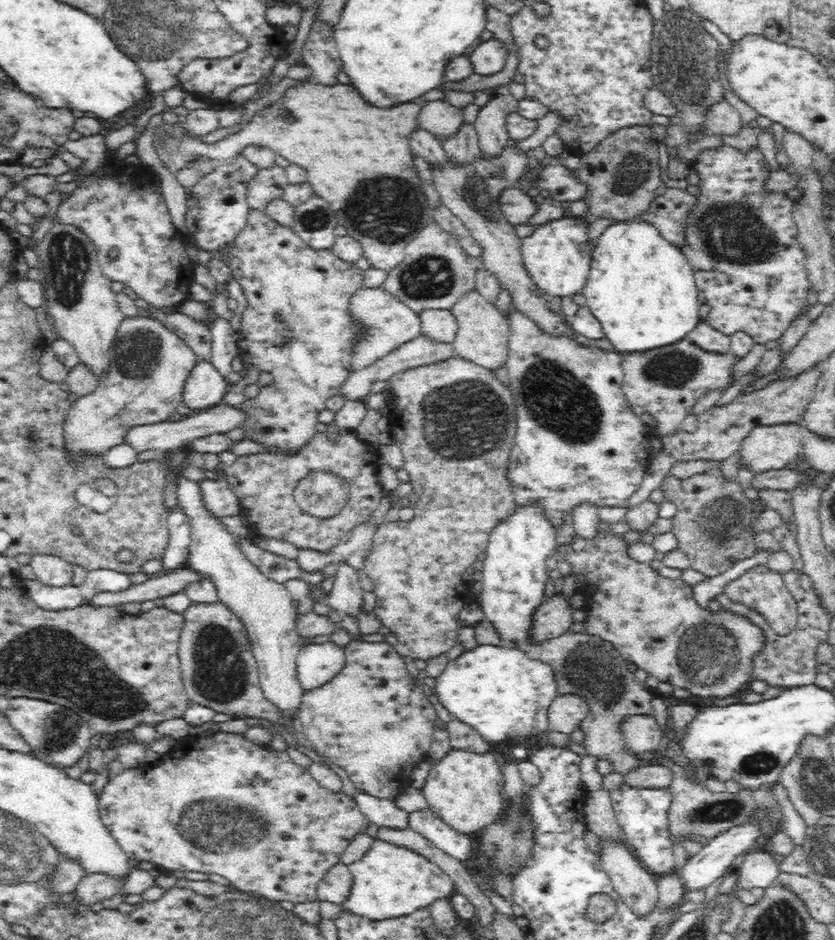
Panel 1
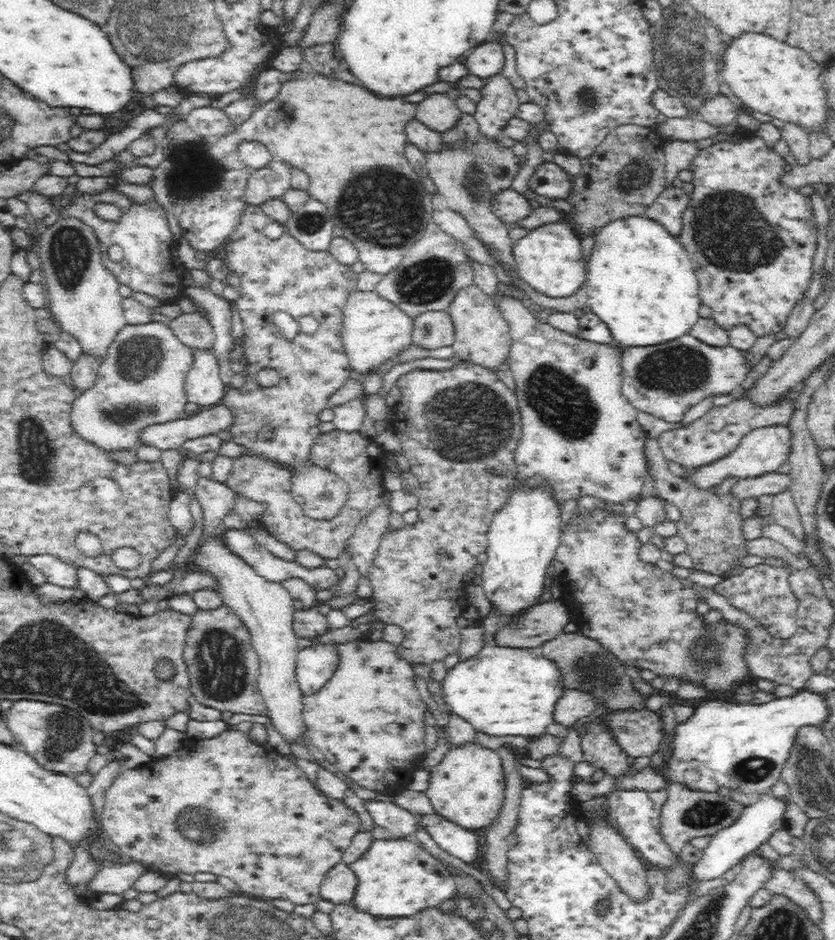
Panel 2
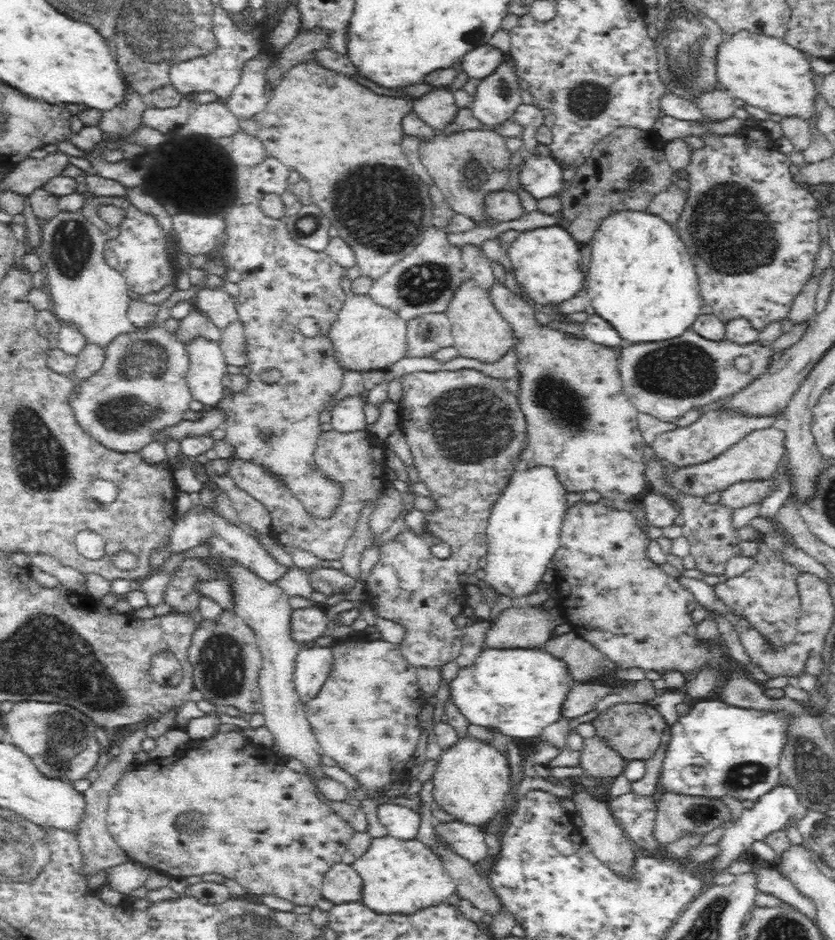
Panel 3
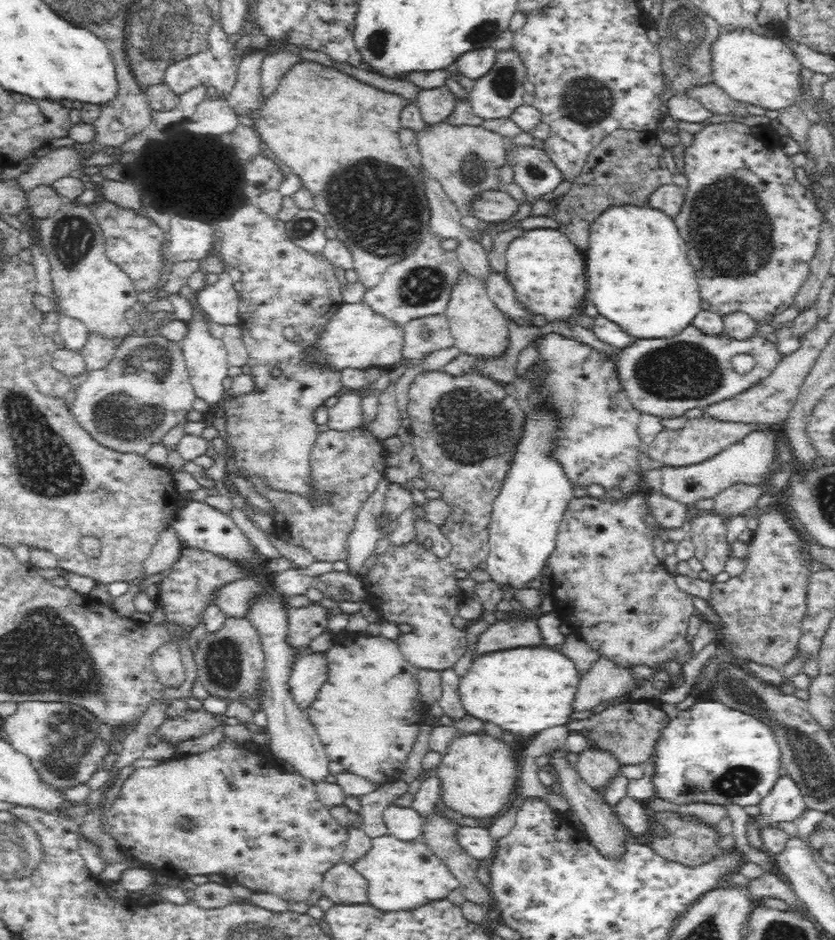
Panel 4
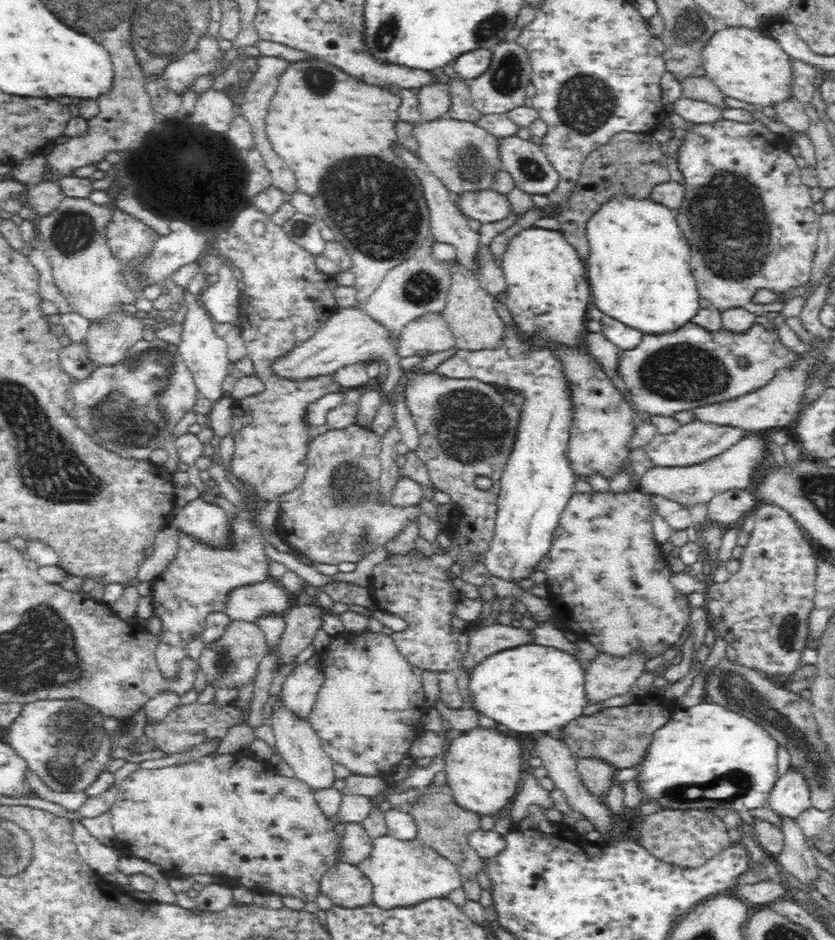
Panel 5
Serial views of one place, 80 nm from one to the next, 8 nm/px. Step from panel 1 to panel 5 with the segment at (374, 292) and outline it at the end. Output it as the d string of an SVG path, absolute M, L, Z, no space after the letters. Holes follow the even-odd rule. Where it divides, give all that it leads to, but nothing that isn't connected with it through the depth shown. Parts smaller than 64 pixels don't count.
M354 308L338 309L330 318L308 339L298 343L282 356L276 357L269 370L274 376L304 382L310 378L331 375L336 369L360 362L366 359L384 360L386 364L396 363L400 356L395 351L397 340L391 340L387 331L364 312Z

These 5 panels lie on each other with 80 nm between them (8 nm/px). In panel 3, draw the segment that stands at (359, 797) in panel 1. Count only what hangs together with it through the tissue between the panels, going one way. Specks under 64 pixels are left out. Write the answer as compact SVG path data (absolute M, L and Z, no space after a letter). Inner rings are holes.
M382 804L378 808L380 822L387 828L388 835L400 840L412 840L420 830L418 811L397 804Z

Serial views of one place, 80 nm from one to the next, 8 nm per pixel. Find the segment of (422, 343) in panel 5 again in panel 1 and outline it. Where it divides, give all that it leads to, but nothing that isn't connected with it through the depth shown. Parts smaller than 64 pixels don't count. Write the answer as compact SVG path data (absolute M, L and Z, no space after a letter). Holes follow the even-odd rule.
M427 309L418 318L421 324L419 336L444 344L451 344L455 339L457 322L450 309Z

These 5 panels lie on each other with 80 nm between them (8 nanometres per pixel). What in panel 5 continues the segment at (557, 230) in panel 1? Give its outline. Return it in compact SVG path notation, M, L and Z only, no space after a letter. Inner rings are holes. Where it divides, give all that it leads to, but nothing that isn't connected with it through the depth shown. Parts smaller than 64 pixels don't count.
M536 226L526 228L521 232L518 232L516 236L508 242L506 246L506 251L502 254L501 269L503 270L503 275L505 278L505 288L502 292L503 299L500 300L506 310L512 316L512 324L508 322L503 328L503 337L501 343L497 347L492 347L490 349L474 349L473 351L458 349L457 352L448 358L448 360L443 360L432 372L439 374L440 376L445 376L446 378L454 379L464 379L464 380L479 380L486 384L490 384L497 387L501 391L512 390L512 392L518 392L522 398L524 398L524 404L518 407L519 409L519 420L517 428L515 431L514 441L512 441L512 449L510 456L507 456L505 460L504 468L501 476L501 486L498 500L498 511L495 523L495 532L493 533L493 538L491 540L491 546L484 552L486 556L486 562L484 564L485 568L488 570L489 575L498 577L503 580L509 581L521 581L530 577L531 573L534 573L534 566L538 564L547 550L550 550L552 544L552 537L554 530L558 528L560 524L560 517L562 512L565 510L570 498L575 494L574 484L576 484L576 475L574 475L574 469L570 465L570 434L572 434L572 424L574 424L574 399L572 399L572 383L566 375L566 367L564 367L564 361L562 357L556 352L556 348L583 348L584 344L584 334L588 334L588 329L586 328L587 312L593 303L592 293L590 292L590 283L587 279L586 268L584 263L581 261L577 250L566 242L564 235L560 230L546 230L545 228L538 228ZM536 340L540 340L544 344L540 344L540 348L536 346Z

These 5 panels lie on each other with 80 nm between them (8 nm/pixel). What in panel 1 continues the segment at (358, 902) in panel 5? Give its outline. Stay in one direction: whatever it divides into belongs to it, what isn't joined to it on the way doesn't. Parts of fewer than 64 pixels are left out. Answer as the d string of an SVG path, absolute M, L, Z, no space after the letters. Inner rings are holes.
M342 862L335 864L317 885L318 900L342 905L350 896L352 884L353 874L348 865Z

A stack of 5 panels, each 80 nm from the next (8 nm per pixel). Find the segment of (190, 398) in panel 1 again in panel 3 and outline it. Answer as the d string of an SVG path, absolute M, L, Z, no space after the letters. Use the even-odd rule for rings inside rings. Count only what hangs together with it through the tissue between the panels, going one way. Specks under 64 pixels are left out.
M204 336L192 337L185 342L188 353L188 386L194 400L212 406L222 400L227 389L222 385L227 362L219 341Z

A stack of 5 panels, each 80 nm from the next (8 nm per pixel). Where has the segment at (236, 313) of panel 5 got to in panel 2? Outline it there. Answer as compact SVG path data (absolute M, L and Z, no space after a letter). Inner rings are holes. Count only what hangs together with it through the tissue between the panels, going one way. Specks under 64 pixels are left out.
M185 286L184 296L192 300L196 308L202 314L208 317L214 333L216 333L216 340L213 342L212 351L218 357L218 364L220 365L220 379L230 387L232 371L229 368L229 362L225 354L229 351L232 344L230 329L232 326L232 318L234 318L234 305L231 301L226 300L222 296L218 296L216 292L211 289L198 288L196 286Z

